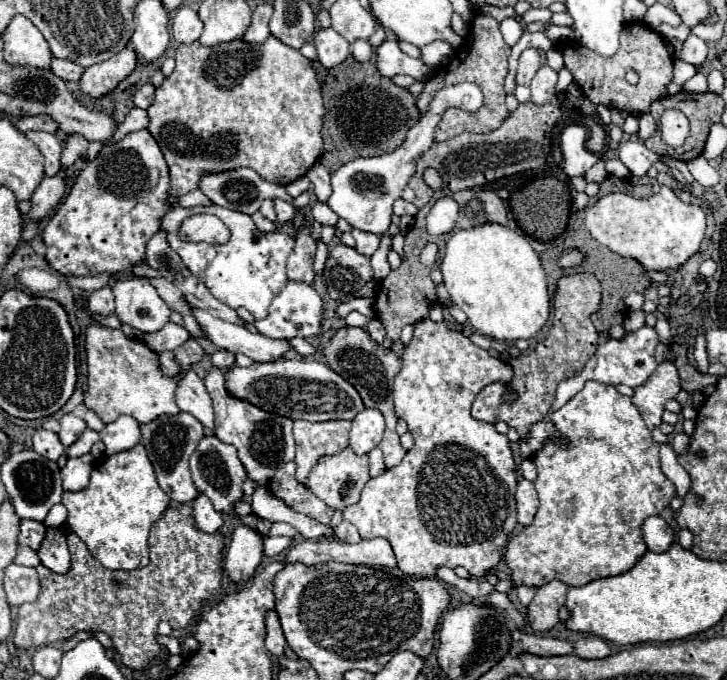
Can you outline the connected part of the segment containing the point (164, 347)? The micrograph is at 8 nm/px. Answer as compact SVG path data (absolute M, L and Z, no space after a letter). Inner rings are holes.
M169 321L160 331L144 335L144 343L154 353L162 353L162 351L174 351L189 338L189 333L184 327Z

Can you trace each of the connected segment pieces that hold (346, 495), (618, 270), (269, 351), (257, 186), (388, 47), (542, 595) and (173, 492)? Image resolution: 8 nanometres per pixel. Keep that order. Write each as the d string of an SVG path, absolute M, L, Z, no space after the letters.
M346 447L338 455L322 459L322 463L310 471L308 489L328 507L344 511L348 505L358 503L368 479L368 455L354 455L354 451Z
M572 217L570 223L576 223L576 229L570 229L566 231L566 237L564 239L582 239L582 253L584 253L584 263L582 263L582 273L592 273L596 275L596 279L600 281L602 285L602 303L600 303L600 309L592 315L592 323L596 327L598 333L606 333L610 325L622 325L624 317L626 317L626 305L624 305L624 297L632 291L638 291L638 293L644 293L650 285L652 285L652 279L646 277L646 269L636 261L636 259L626 259L626 257L620 257L616 255L614 251L610 251L608 247L600 245L598 241L594 241L590 237L590 233L586 231L584 223L582 223L582 217Z
M190 307L192 315L196 317L200 329L204 331L206 339L212 341L216 347L232 351L236 353L244 353L254 361L276 361L280 359L288 349L288 341L278 341L278 339L270 339L264 337L256 331L250 331L242 325L234 325L234 323L226 323L214 315L210 315L208 311Z
M254 169L224 171L218 175L206 175L200 181L200 191L204 191L216 205L252 215L260 209L260 203L270 197L292 201L282 185L262 181Z
M386 39L380 47L376 47L376 67L380 75L410 75L416 81L425 83L432 76L434 69L428 67L421 59L408 57L402 53L396 41Z
M556 579L536 589L536 595L528 605L528 619L534 631L542 633L558 623L558 609L566 603L566 591L568 585Z
M178 413L178 415L162 415L146 425L142 425L142 445L146 447L146 453L154 465L156 477L160 487L170 495L172 501L188 503L198 497L198 489L192 481L188 459L194 453L198 441L204 437L204 427L194 419L192 415Z

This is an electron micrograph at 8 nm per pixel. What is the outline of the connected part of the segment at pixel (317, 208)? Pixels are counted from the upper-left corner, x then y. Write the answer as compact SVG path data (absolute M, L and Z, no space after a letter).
M316 203L312 207L312 217L316 221L320 221L322 225L330 225L330 227L336 227L336 223L338 223L338 215L326 203Z

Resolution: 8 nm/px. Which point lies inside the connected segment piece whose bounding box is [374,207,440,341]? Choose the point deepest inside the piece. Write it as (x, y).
(406, 295)

